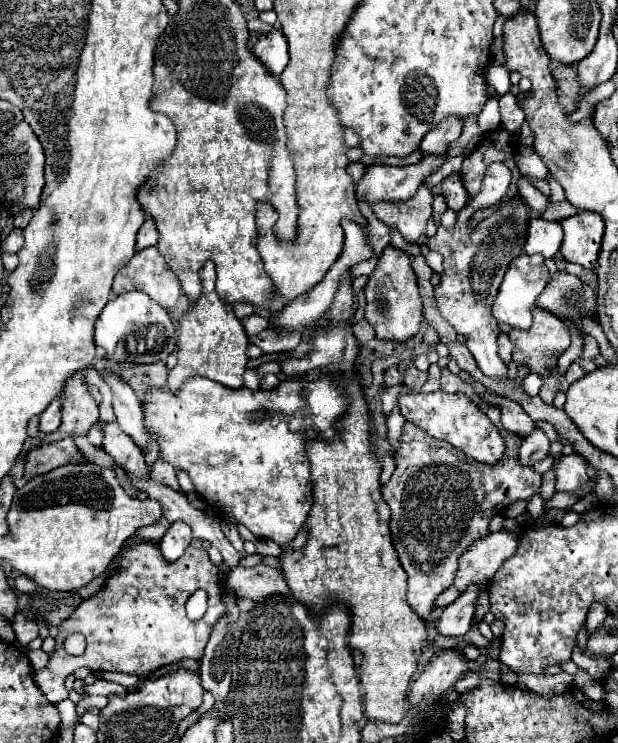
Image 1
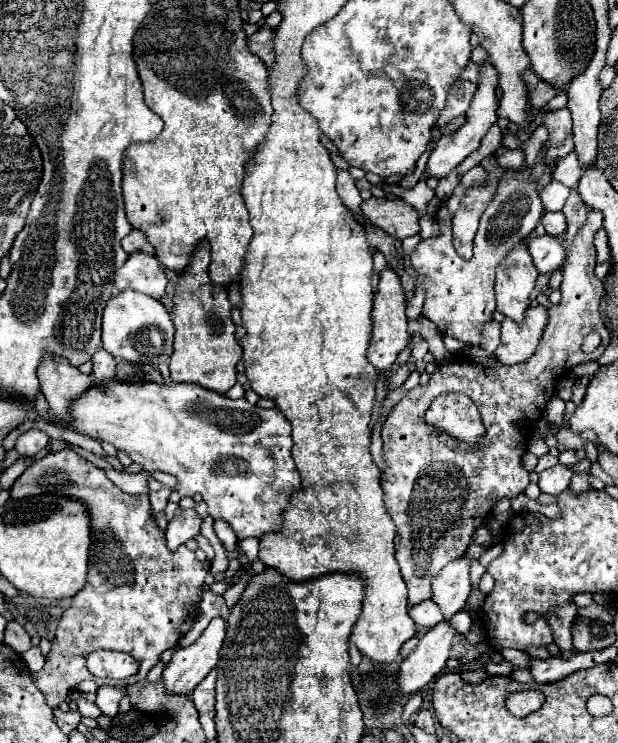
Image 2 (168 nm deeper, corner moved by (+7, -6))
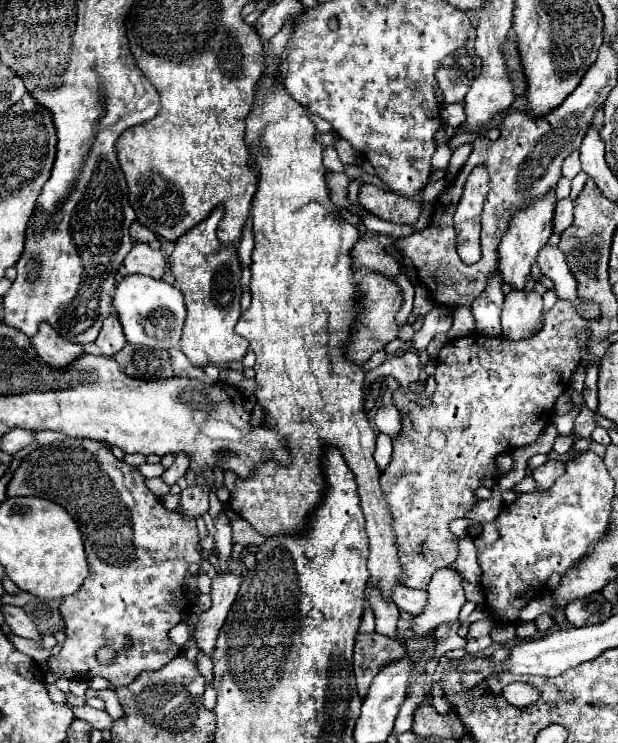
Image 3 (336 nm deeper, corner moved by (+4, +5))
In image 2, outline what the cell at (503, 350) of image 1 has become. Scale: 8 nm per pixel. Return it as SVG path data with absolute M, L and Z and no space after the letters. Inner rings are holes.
M490 321L490 323L486 323L486 327L482 329L480 347L482 347L486 353L492 355L498 345L500 345L500 323Z

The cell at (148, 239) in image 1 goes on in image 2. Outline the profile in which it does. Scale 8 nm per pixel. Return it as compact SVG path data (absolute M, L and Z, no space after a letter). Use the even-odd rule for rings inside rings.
M134 229L132 233L128 233L124 239L122 239L122 247L124 251L130 255L130 253L136 253L136 251L144 251L148 255L154 255L154 249L150 247L148 239L142 235L142 231Z

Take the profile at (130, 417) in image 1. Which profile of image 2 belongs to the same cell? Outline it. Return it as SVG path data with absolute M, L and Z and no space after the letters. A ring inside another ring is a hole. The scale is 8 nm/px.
M100 347L100 349L94 353L92 363L94 363L94 369L92 369L94 381L96 381L98 385L102 385L102 381L106 381L106 379L114 379L114 377L116 377L116 373L114 373L114 369L116 369L116 359L114 359L106 349Z

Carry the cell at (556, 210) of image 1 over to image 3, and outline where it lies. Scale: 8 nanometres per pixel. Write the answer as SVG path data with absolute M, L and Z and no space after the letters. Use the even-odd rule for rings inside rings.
M569 198L559 200L557 206L555 206L555 216L553 216L555 232L561 234L571 222L573 222L573 202Z

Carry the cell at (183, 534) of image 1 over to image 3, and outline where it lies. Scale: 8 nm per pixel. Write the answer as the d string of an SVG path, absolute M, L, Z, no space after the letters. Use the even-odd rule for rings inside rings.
M189 486L181 492L181 504L179 512L185 518L201 518L209 510L209 490L201 486Z

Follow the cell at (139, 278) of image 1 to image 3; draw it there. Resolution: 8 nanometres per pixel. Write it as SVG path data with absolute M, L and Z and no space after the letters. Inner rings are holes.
M137 242L133 250L127 254L127 258L123 260L119 272L121 276L145 274L151 278L163 278L165 268L167 268L167 260L159 250L153 250L149 244Z

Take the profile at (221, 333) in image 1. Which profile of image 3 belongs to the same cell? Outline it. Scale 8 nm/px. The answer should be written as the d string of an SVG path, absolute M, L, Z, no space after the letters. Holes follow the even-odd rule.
M215 208L211 216L199 222L195 228L185 232L169 256L171 270L179 284L179 290L185 296L187 320L181 336L181 350L193 366L227 366L233 360L243 360L249 342L235 334L235 324L241 316L241 266L237 260L235 246L221 246L215 230L223 216L223 208Z

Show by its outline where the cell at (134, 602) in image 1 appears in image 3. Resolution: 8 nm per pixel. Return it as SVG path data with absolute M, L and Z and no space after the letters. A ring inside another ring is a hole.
M67 438L67 446L63 448L37 448L15 470L13 480L7 486L7 496L41 496L61 504L77 520L85 540L91 574L85 578L81 590L63 598L59 606L65 622L65 642L61 652L45 664L45 684L55 684L59 678L91 680L95 676L103 676L113 686L127 686L139 676L139 672L159 670L179 654L179 650L169 642L167 632L179 624L183 614L187 614L193 606L187 590L191 580L187 570L191 564L203 564L203 556L197 550L199 536L195 520L183 518L177 510L165 510L161 500L145 486L141 472L123 460L117 460L109 446L95 440ZM99 646L111 646L119 652L113 664L101 666L95 660Z

